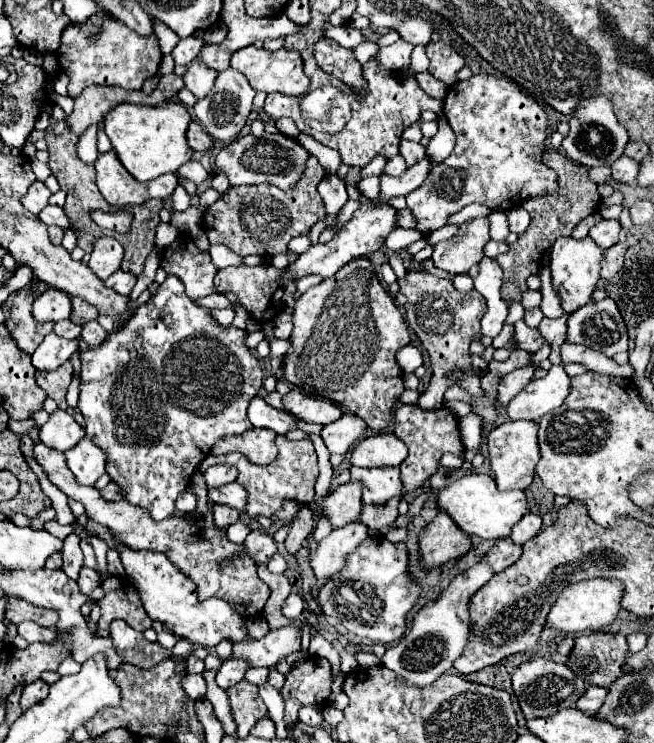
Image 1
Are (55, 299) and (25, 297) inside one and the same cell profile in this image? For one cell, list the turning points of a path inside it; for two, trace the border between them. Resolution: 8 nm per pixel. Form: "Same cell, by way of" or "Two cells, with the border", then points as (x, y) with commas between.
Two cells, with the border (50, 287), (43, 295), (40, 295), (35, 300), (35, 303), (32, 305), (32, 317), (34, 317), (34, 319), (38, 321), (38, 323), (55, 323)

